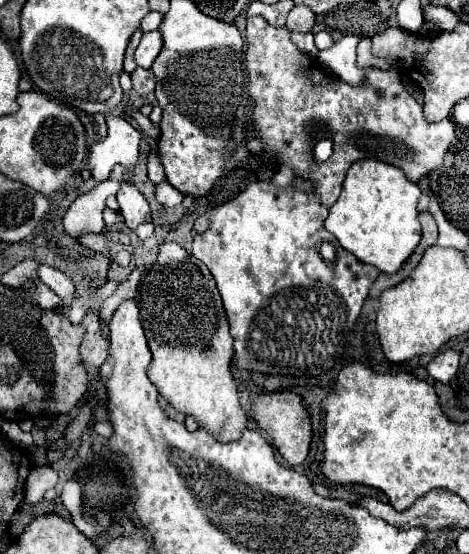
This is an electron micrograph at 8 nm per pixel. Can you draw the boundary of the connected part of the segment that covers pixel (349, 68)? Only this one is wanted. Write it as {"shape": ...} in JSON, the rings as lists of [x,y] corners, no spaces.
{"shape":[[[345,35],[331,49],[319,53],[319,59],[339,75],[347,85],[361,85],[365,79],[365,71],[355,63],[355,47],[359,43],[359,35]]]}

